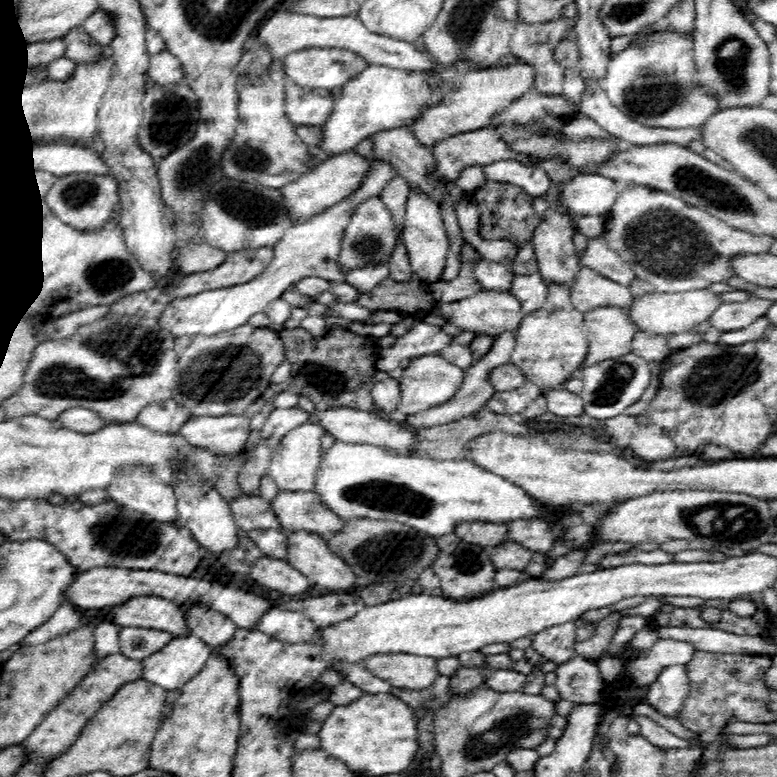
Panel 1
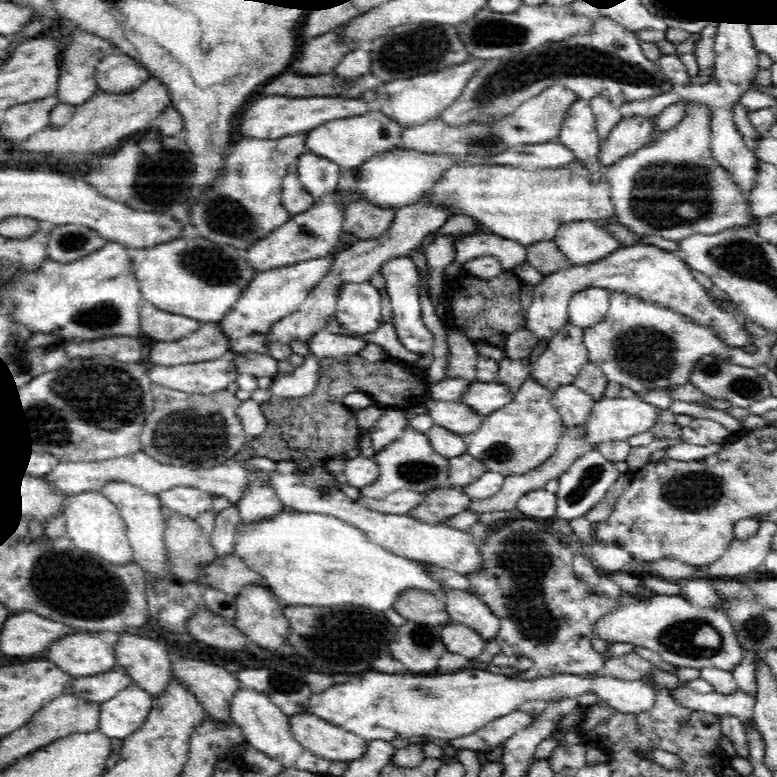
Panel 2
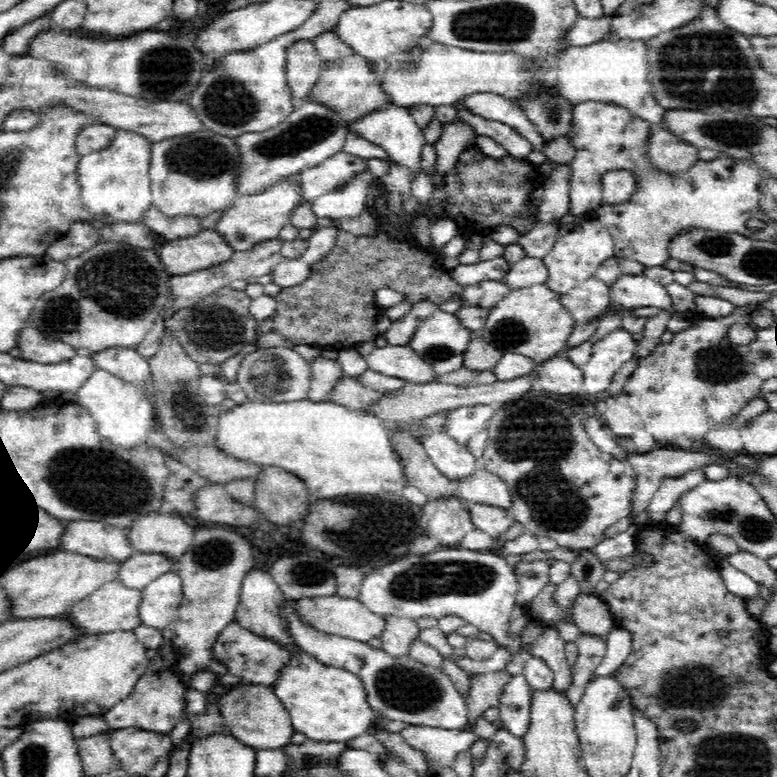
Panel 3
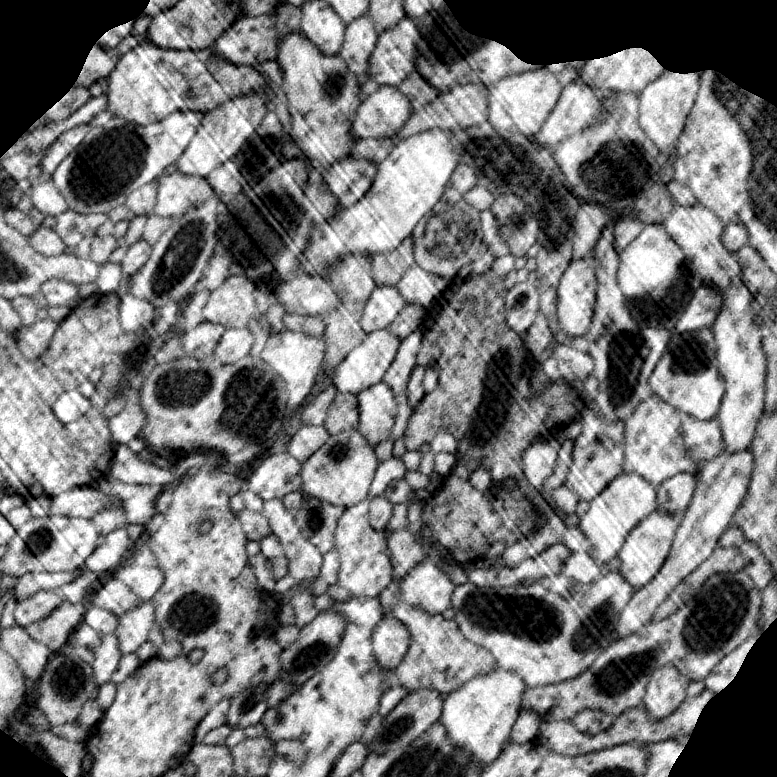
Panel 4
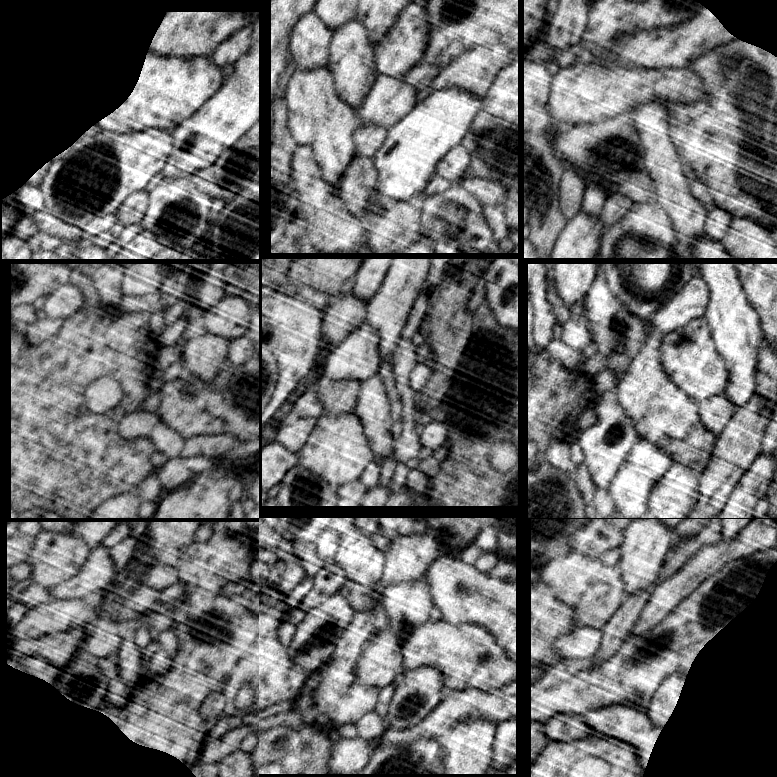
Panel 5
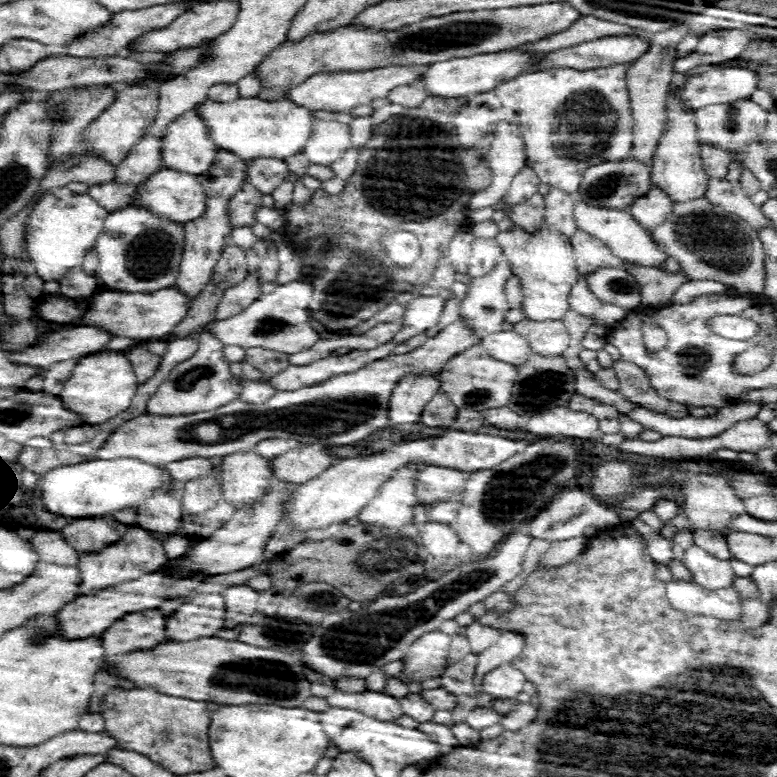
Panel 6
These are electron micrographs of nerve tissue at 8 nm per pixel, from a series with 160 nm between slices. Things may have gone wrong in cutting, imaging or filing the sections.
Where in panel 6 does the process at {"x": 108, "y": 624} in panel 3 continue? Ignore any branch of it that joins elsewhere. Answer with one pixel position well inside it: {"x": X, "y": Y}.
{"x": 140, "y": 631}

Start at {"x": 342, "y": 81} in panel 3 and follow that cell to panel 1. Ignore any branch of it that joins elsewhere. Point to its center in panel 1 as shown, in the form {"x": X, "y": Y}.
{"x": 411, "y": 160}

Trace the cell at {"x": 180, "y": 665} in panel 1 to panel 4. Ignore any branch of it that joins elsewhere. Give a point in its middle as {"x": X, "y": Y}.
{"x": 325, "y": 32}

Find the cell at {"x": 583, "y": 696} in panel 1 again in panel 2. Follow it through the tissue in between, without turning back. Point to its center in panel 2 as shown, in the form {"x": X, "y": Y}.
{"x": 521, "y": 750}

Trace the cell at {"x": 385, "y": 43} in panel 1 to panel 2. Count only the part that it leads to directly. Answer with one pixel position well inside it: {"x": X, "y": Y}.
{"x": 271, "y": 118}

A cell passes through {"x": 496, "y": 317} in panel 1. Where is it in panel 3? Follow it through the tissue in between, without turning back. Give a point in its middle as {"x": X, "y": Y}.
{"x": 528, "y": 272}

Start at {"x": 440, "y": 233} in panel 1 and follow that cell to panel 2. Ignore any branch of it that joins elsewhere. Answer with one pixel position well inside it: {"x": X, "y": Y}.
{"x": 403, "y": 281}

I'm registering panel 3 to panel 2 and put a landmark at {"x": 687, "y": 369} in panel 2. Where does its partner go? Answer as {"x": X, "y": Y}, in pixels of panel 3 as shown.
{"x": 701, "y": 247}

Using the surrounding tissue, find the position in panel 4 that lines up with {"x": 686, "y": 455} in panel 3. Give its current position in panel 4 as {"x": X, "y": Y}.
{"x": 138, "y": 525}

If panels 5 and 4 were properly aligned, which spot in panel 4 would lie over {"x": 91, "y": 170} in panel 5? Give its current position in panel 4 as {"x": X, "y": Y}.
{"x": 109, "y": 158}

